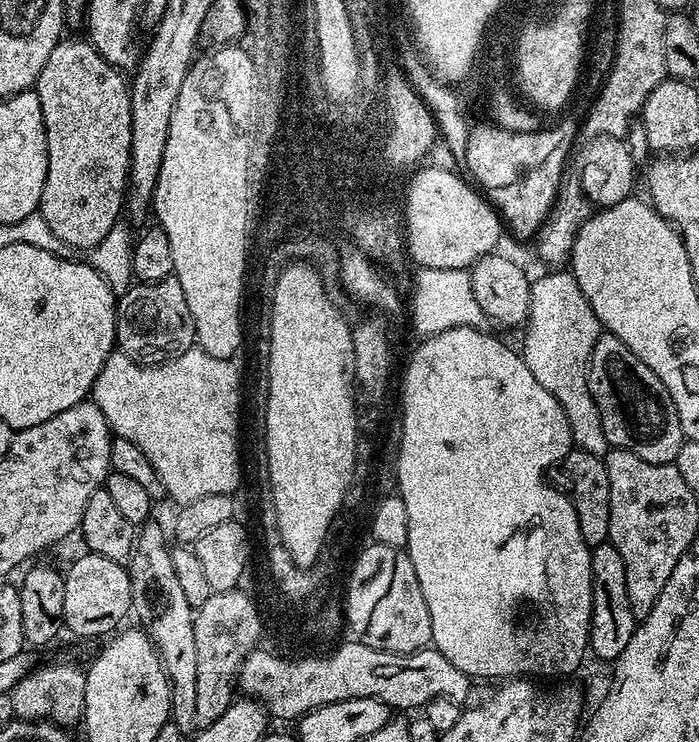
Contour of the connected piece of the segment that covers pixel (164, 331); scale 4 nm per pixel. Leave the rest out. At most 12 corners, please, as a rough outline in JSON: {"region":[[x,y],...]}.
{"region":[[175,274],[116,302],[115,347],[165,364],[196,344]]}

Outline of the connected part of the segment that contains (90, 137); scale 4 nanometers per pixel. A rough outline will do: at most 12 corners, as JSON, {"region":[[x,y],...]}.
{"region":[[87,39],[36,79],[38,211],[91,250],[125,211],[132,93]]}

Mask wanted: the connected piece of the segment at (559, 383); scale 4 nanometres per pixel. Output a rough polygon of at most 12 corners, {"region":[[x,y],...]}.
{"region":[[568,270],[531,281],[522,355],[570,422],[610,445],[588,389],[602,325]]}

